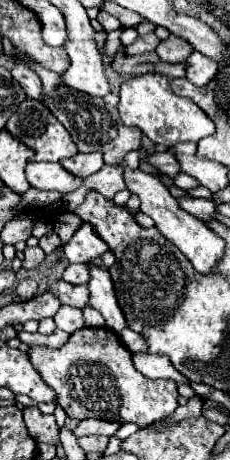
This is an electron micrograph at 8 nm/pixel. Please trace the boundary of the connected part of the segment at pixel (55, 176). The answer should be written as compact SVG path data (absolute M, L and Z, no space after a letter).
M29 162L25 166L27 182L37 190L57 190L69 194L81 186L81 178L65 172L57 162Z

